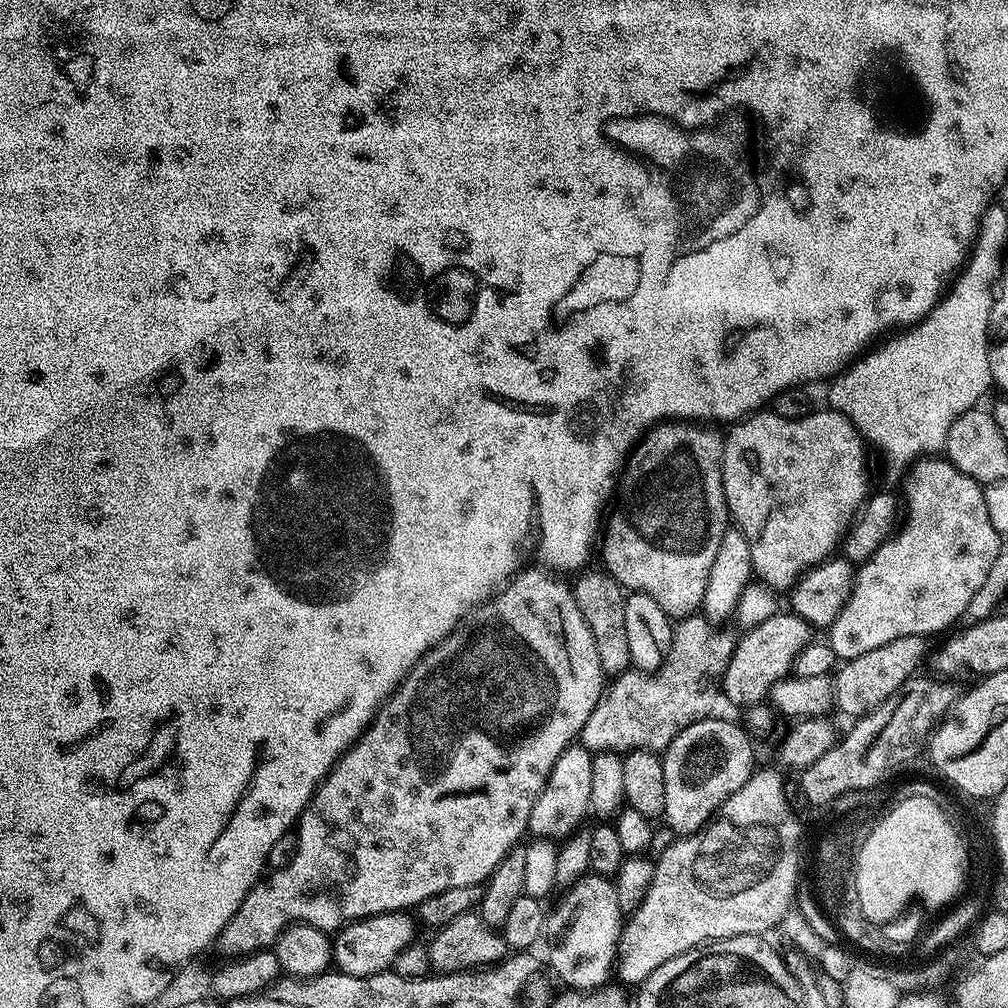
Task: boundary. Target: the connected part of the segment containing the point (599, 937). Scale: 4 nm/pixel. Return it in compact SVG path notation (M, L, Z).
M589 874L563 893L560 905L546 916L546 936L552 939L547 963L561 985L578 992L590 992L609 983L618 964L620 933L625 913L618 906L615 883L609 877Z

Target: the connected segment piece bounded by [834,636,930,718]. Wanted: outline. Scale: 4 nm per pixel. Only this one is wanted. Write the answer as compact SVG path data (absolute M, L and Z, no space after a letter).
M923 636L894 638L894 642L878 646L878 650L870 650L866 654L858 654L858 658L843 661L834 672L835 707L841 708L851 718L859 718L882 706L886 698L893 696L898 689L912 680L911 676L923 666L927 656L929 659L928 644L929 641Z

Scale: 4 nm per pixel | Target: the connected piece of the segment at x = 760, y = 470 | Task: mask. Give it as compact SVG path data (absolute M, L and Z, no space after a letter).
M757 410L750 416L737 420L731 425L732 428L724 436L724 453L722 454L722 486L724 487L724 497L731 523L740 529L740 533L750 544L750 562L755 579L771 590L791 589L792 585L804 575L810 568L817 564L824 563L837 551L838 545L843 541L844 533L848 531L850 525L855 521L863 503L870 495L868 488L868 452L866 441L860 432L841 412L827 410L820 412L814 410L808 416L803 416L797 420L787 420L778 418L771 410Z

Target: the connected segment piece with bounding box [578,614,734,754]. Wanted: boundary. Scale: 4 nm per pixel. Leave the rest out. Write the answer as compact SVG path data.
M703 615L683 617L672 629L672 645L657 672L629 670L605 687L590 718L586 718L586 726L582 726L579 743L593 754L623 754L638 748L663 753L686 726L695 720L709 719L715 713L712 711L716 699L719 701L722 696L722 677L733 647L733 637L717 630Z

